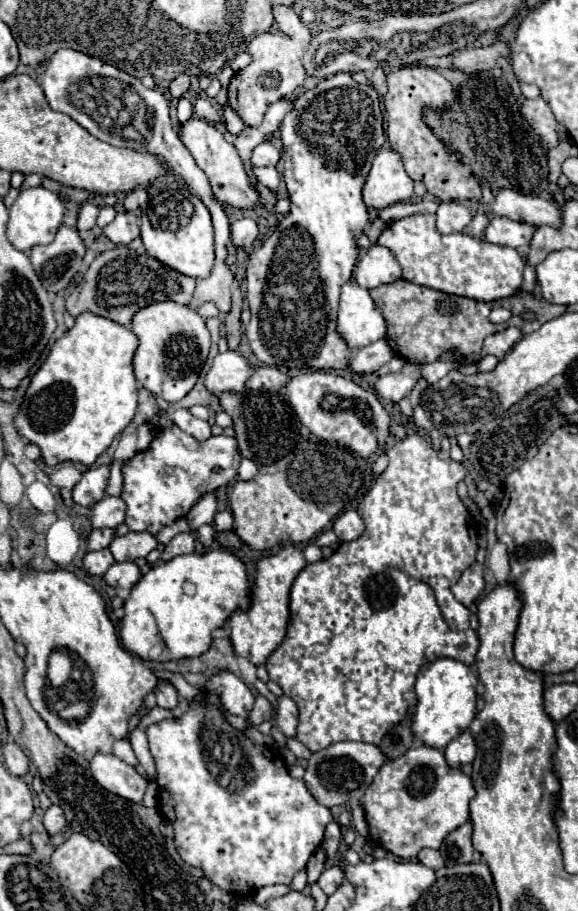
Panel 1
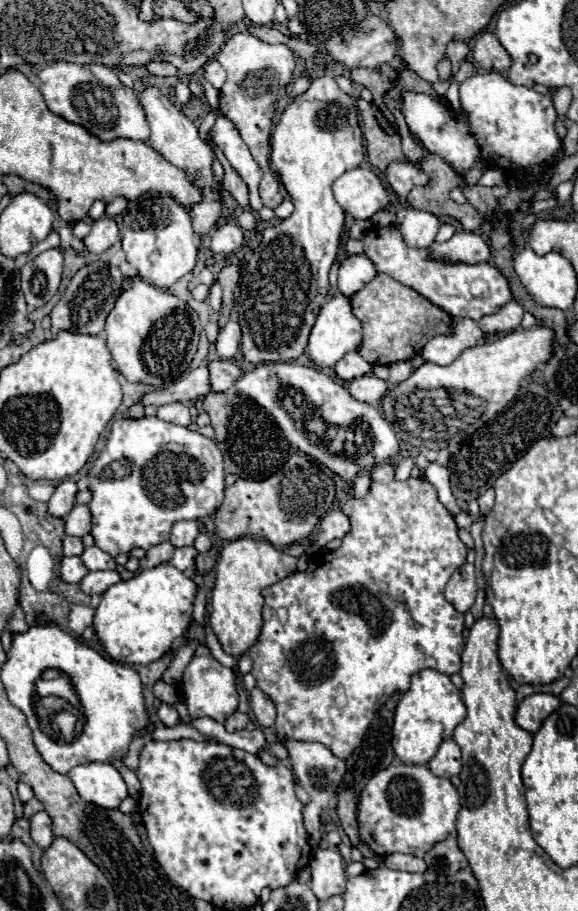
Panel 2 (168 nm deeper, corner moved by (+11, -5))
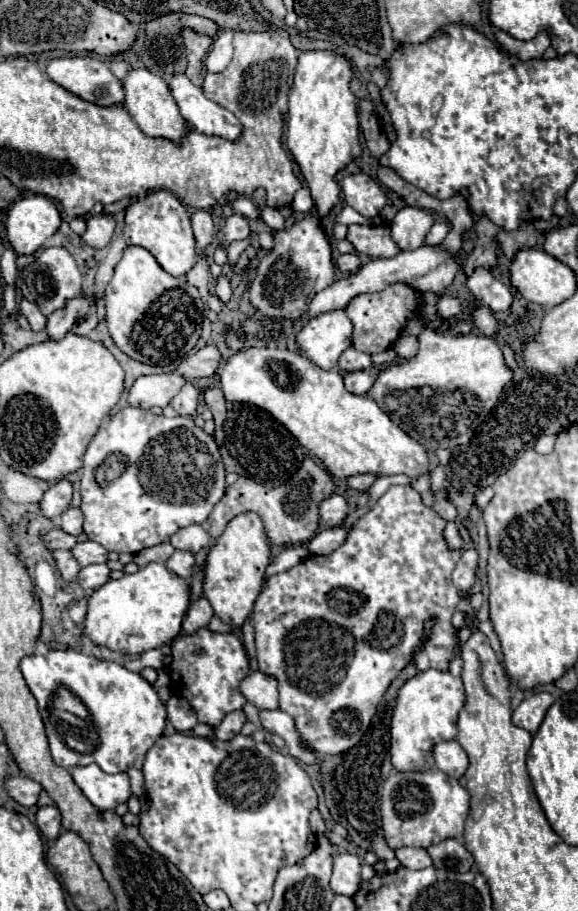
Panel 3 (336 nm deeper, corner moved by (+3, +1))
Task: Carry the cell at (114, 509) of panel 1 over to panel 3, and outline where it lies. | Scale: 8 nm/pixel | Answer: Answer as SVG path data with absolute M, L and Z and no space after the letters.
M69 508L61 516L61 528L73 536L79 536L83 532L83 520L85 520L85 516L83 516L81 508Z

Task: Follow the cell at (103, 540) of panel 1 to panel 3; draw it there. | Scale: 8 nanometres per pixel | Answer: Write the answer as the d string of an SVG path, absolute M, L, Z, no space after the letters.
M55 528L55 530L51 530L51 532L45 534L45 544L47 544L49 550L57 550L57 548L71 550L77 544L77 538L71 536L71 534L67 534L61 528Z

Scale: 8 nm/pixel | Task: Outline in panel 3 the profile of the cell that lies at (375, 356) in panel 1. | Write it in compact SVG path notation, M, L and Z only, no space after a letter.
M351 346L351 348L347 348L347 350L341 354L341 358L339 358L339 364L337 364L337 368L339 368L341 372L369 370L371 366L373 366L373 362L371 362L371 356L369 356L369 354L365 354L365 352L359 352L359 350L355 350L353 346Z

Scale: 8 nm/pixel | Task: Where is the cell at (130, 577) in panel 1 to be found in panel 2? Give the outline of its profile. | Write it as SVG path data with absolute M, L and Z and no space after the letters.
M105 570L105 572L89 572L81 582L79 588L81 592L93 596L93 594L103 594L109 586L117 584L121 576L115 570Z

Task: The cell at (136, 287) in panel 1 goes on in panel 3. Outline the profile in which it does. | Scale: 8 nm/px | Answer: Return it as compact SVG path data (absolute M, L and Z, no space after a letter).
M83 292L47 316L47 332L53 340L61 340L67 332L87 336L97 328L99 320L99 296Z

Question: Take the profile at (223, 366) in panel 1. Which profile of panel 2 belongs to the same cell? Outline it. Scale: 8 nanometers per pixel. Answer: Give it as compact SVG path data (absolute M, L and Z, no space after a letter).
M199 366L197 370L181 376L179 380L143 394L139 398L139 404L143 404L143 406L151 406L151 404L163 406L169 402L189 404L189 400L197 400L201 396L207 396L209 392L211 392L211 386L209 386L207 366Z

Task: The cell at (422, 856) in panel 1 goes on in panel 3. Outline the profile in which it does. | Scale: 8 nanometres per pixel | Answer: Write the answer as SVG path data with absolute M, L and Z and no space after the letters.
M399 848L395 852L395 856L409 870L421 870L421 868L429 868L433 864L427 850L423 850L423 848Z

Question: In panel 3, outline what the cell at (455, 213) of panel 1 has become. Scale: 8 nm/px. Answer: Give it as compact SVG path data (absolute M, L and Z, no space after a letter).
M405 206L391 222L393 240L401 250L417 250L421 244L425 244L425 236L429 234L433 224L435 218L431 212L423 208Z

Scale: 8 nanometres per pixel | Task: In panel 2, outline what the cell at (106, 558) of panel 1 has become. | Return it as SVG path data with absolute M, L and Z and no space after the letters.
M69 556L61 560L61 578L67 584L79 584L89 570L81 564L79 556Z

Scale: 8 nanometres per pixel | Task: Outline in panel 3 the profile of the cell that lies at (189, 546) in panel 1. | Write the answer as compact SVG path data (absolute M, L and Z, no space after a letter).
M163 542L159 546L153 546L153 548L145 548L141 552L135 554L133 562L139 564L139 566L147 566L149 562L167 562L167 558L175 552L175 548L171 546L171 542Z

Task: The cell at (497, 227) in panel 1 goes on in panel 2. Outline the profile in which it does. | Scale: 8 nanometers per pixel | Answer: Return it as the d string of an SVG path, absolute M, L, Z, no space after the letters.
M457 230L451 240L439 244L433 242L429 246L429 258L441 260L441 262L465 262L465 264L479 264L487 262L491 256L491 250L487 242L475 234L475 232L465 232Z

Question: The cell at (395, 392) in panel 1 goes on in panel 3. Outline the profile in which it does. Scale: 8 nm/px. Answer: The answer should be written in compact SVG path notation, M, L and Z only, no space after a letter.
M361 370L361 372L347 372L345 374L345 388L353 394L369 394L371 386L375 384L375 374L371 370Z

